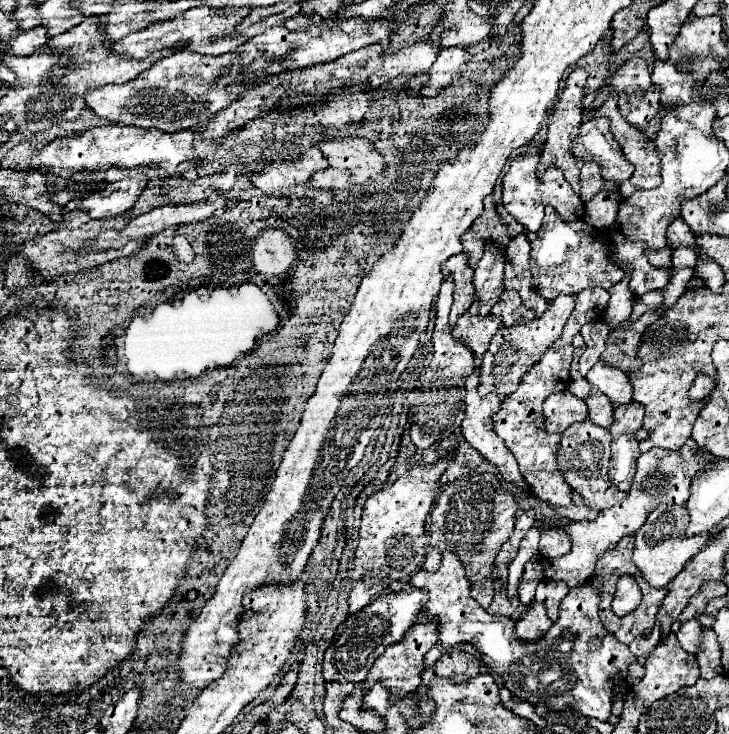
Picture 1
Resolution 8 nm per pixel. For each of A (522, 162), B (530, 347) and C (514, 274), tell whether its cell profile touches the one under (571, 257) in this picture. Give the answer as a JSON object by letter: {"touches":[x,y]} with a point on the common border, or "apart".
{"A":{"touches":[558,214]},"B":{"touches":[560,293]},"C":{"touches":[531,274]}}

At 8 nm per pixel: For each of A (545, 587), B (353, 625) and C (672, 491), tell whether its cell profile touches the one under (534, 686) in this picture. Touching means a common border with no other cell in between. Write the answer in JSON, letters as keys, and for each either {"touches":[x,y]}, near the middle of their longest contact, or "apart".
{"A":{"touches":[559,606]},"B":{"touches":[427,597]},"C":{"touches":[578,585]}}

